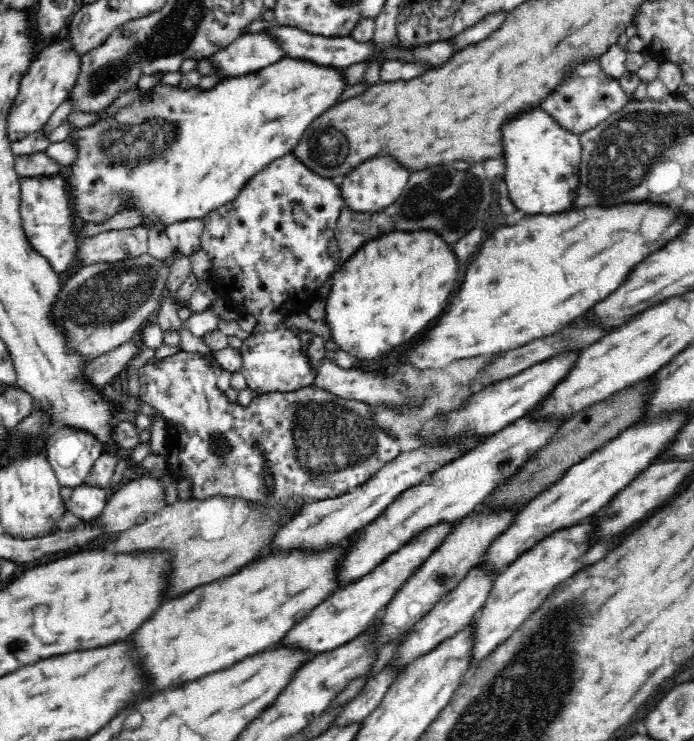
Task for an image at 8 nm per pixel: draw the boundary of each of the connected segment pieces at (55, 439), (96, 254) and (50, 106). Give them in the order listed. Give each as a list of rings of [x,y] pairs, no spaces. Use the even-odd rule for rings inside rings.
[[[60,426],[43,441],[48,460],[61,487],[84,484],[92,465],[106,452],[99,438],[88,430]]]
[[[143,226],[100,232],[96,236],[80,239],[78,244],[82,266],[138,258],[148,249],[148,230]]]
[[[66,40],[54,43],[37,54],[22,77],[20,90],[7,114],[7,137],[11,143],[43,128],[56,108],[70,97],[80,69],[80,56],[73,53]]]

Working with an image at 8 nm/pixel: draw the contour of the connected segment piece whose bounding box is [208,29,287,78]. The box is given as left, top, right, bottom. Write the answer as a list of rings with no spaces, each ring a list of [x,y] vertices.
[[[263,29],[244,33],[231,42],[228,48],[218,51],[218,54],[208,59],[220,73],[232,78],[253,73],[286,57],[282,43]]]

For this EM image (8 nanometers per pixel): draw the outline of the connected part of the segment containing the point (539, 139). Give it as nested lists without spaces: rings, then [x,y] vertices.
[[[542,107],[522,110],[502,128],[504,182],[514,206],[526,214],[554,214],[566,210],[578,184],[582,149],[580,137],[562,128]]]

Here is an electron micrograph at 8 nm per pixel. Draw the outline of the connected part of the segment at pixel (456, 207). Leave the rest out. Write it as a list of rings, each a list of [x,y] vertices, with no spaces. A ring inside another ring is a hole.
[[[473,163],[473,166],[466,171],[456,170],[450,164],[432,166],[412,174],[409,182],[410,188],[404,190],[401,198],[378,214],[352,212],[346,205],[343,206],[334,230],[342,263],[364,245],[366,238],[370,238],[372,234],[380,236],[384,230],[394,228],[436,230],[438,234],[442,234],[446,242],[458,242],[458,238],[462,239],[462,236],[466,236],[472,228],[476,228],[478,222],[484,220],[486,210],[490,208],[494,196],[490,178],[479,163]]]

